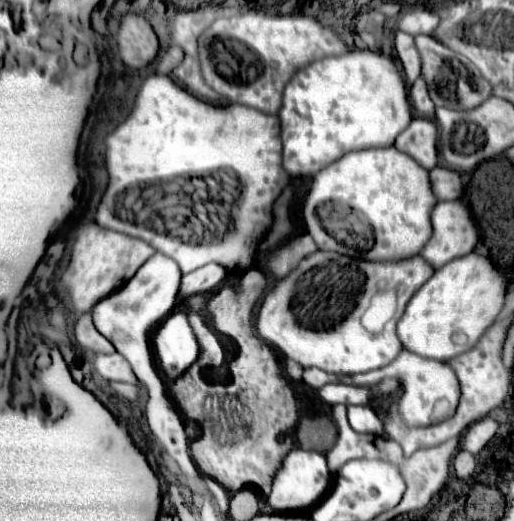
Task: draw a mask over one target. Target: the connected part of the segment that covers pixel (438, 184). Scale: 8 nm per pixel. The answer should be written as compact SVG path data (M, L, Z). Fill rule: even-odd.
M434 167L430 171L430 181L432 181L432 189L434 189L434 195L438 197L438 201L458 199L464 191L460 173L446 169L446 167Z

